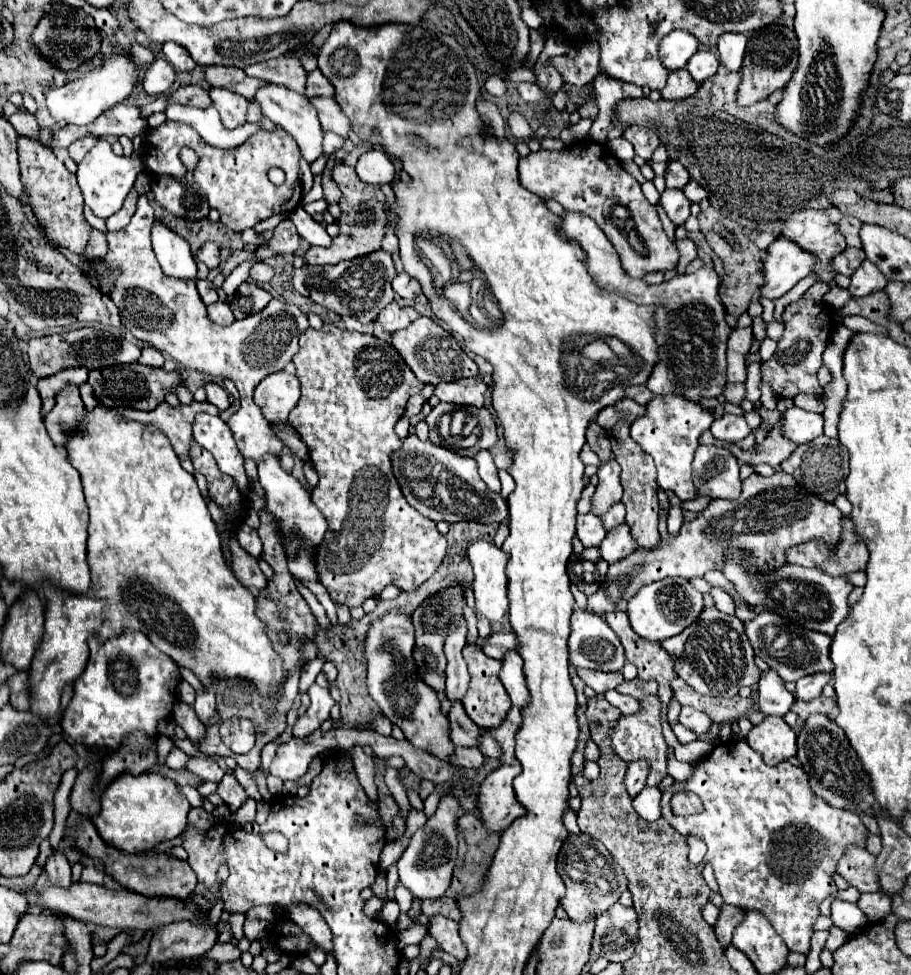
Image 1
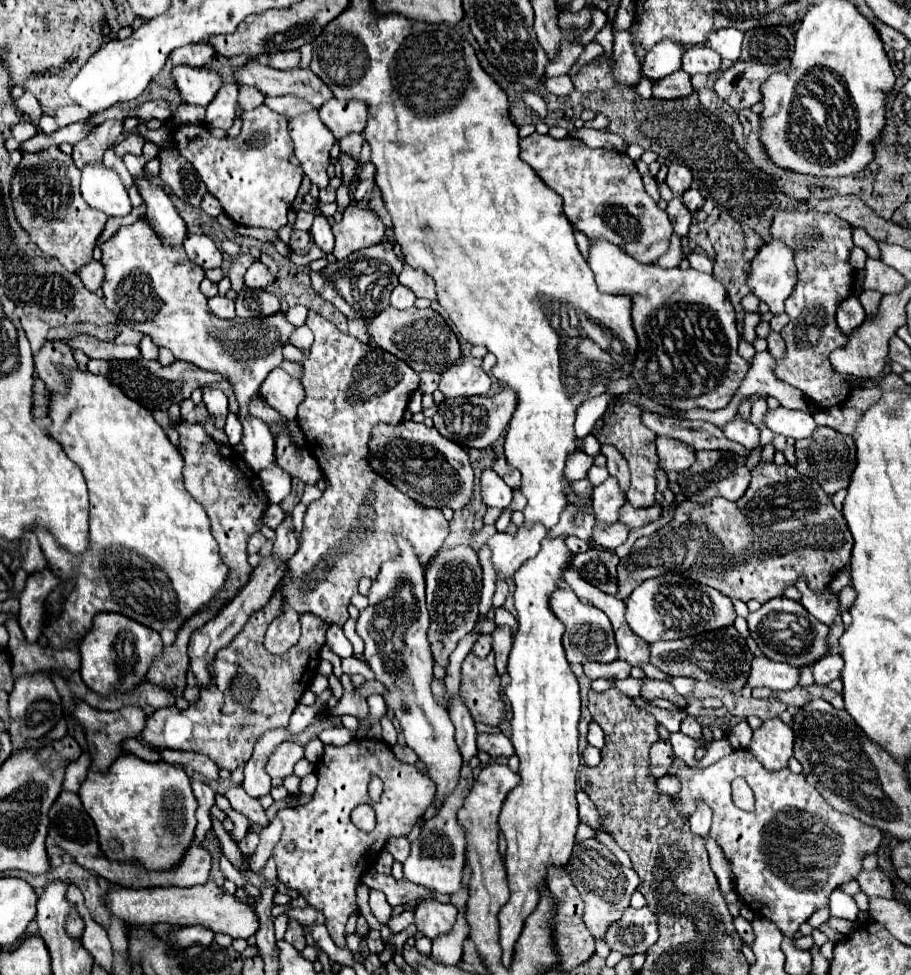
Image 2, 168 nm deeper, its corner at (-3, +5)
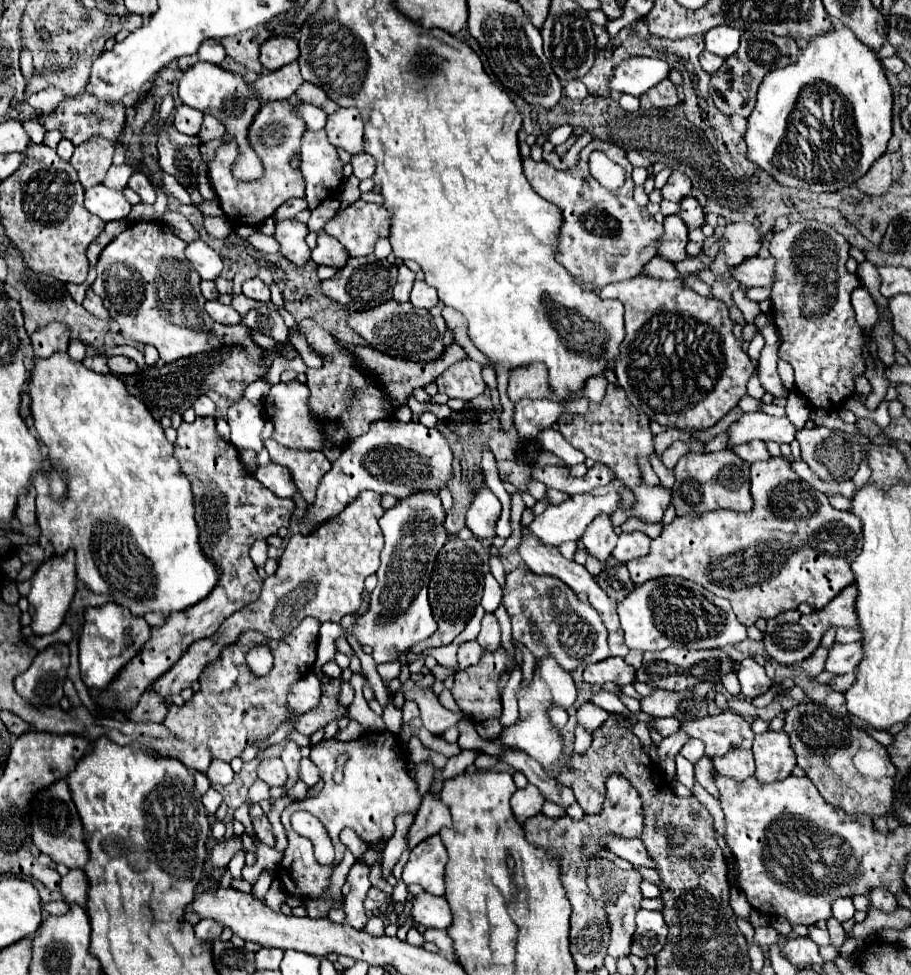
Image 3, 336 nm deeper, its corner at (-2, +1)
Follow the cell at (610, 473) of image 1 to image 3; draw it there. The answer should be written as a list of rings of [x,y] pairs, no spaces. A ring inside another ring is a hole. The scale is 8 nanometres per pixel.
[[[600,515],[596,517],[590,527],[586,529],[586,533],[582,535],[582,543],[586,547],[586,551],[600,559],[600,561],[606,561],[612,553],[612,549],[616,547],[616,533],[614,533],[614,527],[612,527],[612,521],[608,515]]]

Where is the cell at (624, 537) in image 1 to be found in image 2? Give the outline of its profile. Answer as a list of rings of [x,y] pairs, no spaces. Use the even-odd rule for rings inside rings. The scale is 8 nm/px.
[[[625,503],[619,509],[619,523],[623,523],[633,533],[635,529],[641,529],[647,523],[655,521],[659,515],[661,515],[661,507],[657,503],[653,507],[649,507],[649,509],[635,509],[629,503]]]

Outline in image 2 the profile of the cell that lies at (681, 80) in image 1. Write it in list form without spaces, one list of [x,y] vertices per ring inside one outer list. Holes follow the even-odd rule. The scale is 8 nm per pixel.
[[[683,69],[659,79],[653,85],[653,97],[657,99],[679,99],[693,93],[691,87],[691,75],[687,75]]]

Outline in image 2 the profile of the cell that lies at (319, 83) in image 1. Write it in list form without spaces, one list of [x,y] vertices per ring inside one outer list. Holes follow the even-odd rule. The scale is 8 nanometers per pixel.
[[[251,61],[251,63],[235,69],[233,77],[235,77],[237,85],[255,87],[265,97],[293,95],[293,97],[299,97],[299,99],[311,103],[317,109],[333,97],[331,89],[311,69],[277,71],[267,65],[261,65],[259,61]]]

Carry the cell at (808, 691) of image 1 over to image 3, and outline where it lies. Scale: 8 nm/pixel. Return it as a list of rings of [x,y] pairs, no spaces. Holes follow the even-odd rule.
[[[862,641],[846,643],[846,645],[832,645],[826,659],[826,671],[844,675],[858,667],[858,659],[862,659]]]

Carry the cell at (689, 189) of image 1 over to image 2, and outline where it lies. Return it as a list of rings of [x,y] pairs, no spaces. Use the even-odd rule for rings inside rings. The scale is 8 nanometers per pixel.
[[[691,187],[689,191],[685,191],[681,199],[689,207],[689,211],[697,211],[697,209],[703,207],[703,197],[701,197],[701,193],[695,187]]]

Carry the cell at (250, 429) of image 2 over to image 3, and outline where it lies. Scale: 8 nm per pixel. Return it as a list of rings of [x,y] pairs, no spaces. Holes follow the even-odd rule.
[[[238,399],[228,407],[226,421],[232,429],[230,441],[240,453],[246,449],[260,451],[264,447],[260,439],[260,431],[266,423],[262,405],[254,405],[248,399]]]

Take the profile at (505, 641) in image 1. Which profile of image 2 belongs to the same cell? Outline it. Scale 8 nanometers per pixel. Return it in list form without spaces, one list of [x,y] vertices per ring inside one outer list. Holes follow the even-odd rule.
[[[481,635],[481,637],[477,639],[477,643],[473,645],[473,653],[479,655],[479,657],[485,657],[485,655],[491,651],[491,643],[493,643],[491,635]]]

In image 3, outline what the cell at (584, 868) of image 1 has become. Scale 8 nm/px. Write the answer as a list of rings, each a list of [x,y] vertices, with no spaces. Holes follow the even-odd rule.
[[[596,859],[588,867],[590,895],[608,913],[608,921],[610,921],[610,929],[612,929],[608,953],[614,959],[630,955],[630,943],[632,943],[632,935],[634,935],[634,927],[636,927],[634,917],[636,917],[636,911],[640,911],[640,901],[644,899],[644,895],[640,891],[640,883],[642,883],[642,875],[638,871],[634,871],[634,869],[632,871],[622,871],[606,859]]]

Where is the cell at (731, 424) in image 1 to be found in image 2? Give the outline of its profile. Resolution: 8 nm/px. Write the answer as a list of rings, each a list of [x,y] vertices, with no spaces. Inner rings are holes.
[[[741,417],[731,419],[731,421],[723,427],[723,433],[725,433],[727,439],[737,441],[737,443],[745,445],[747,449],[759,447],[759,429],[757,429],[753,423],[743,421]]]

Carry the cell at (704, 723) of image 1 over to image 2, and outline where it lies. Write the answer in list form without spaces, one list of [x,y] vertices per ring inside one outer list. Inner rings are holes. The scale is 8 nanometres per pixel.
[[[687,715],[687,719],[683,719],[681,723],[681,733],[693,737],[693,739],[703,739],[701,735],[701,723],[697,721],[695,715]]]

